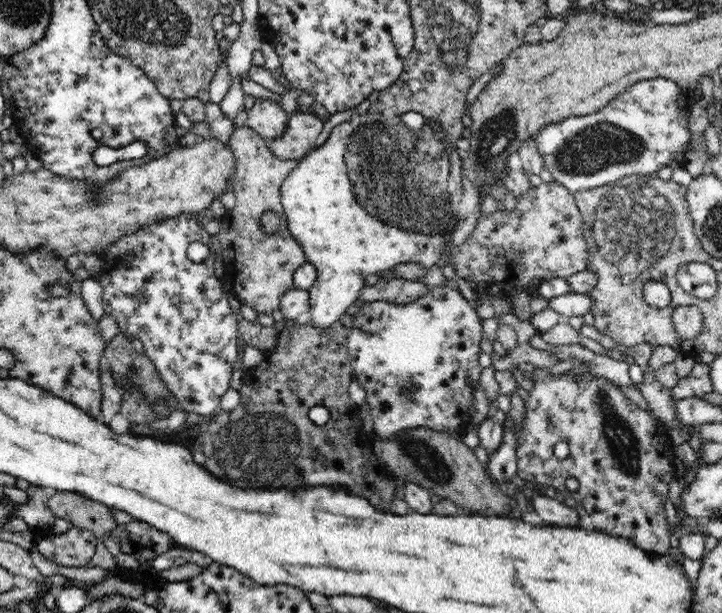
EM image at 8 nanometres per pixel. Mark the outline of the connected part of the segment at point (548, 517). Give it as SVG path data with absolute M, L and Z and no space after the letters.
M536 495L533 505L536 514L544 521L544 525L574 528L583 525L577 512L564 502L558 502L547 496Z

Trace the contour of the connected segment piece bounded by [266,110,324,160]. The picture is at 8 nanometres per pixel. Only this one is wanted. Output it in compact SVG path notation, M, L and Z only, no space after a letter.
M305 110L290 115L286 132L274 140L267 140L268 149L282 160L299 160L314 148L324 119Z

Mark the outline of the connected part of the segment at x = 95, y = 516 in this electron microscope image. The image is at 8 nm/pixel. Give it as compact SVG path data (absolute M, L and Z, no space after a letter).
M56 491L48 507L55 517L70 521L72 527L92 532L97 539L110 538L119 526L109 506L77 493Z

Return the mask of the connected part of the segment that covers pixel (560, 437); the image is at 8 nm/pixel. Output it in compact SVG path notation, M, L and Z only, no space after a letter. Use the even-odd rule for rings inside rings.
M535 368L534 371L530 374L530 380L533 380L533 388L529 392L527 400L524 400L526 407L526 415L523 418L521 424L520 432L517 436L517 475L523 479L526 484L537 484L537 485L548 485L552 486L560 493L565 496L569 496L574 501L579 502L582 508L586 509L588 513L588 525L598 531L602 531L606 534L612 536L622 536L634 543L634 546L639 546L642 550L646 550L655 555L657 554L667 554L670 546L670 532L669 526L667 524L667 518L665 515L664 504L668 498L669 486L668 483L672 480L672 467L670 465L670 460L667 454L660 453L658 450L658 444L664 443L662 435L662 425L656 423L656 420L652 418L650 412L646 409L638 407L633 401L630 401L622 389L617 384L606 380L605 378L592 378L591 373L587 372L586 374L576 375L574 371L568 371L567 373L562 373L558 376L550 375L548 368ZM557 442L566 442L570 448L570 454L564 460L558 460L554 455L554 445ZM569 478L578 479L580 483L580 488L577 492L570 492L566 488L566 480Z

